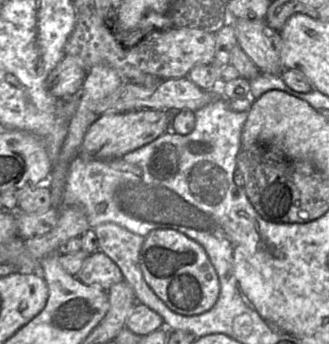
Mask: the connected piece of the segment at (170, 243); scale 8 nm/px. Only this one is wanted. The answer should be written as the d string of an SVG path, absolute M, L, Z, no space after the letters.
M155 229L145 237L140 252L140 268L149 287L177 314L202 314L210 310L219 298L218 274L205 249L176 230Z

